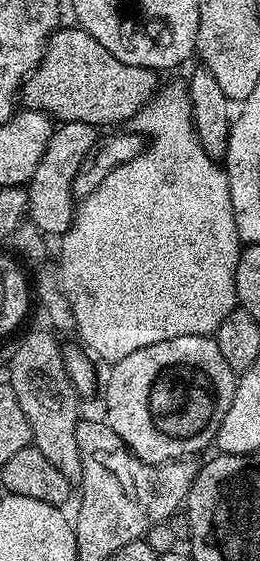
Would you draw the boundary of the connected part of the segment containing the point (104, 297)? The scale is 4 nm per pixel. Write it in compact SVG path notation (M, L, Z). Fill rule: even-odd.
M180 85L166 90L152 101L147 102L136 113L135 133L148 137L144 151L138 156L134 156L134 160L114 168L114 172L110 172L110 176L106 176L106 180L102 180L102 184L98 184L98 188L94 188L94 192L90 192L90 196L83 198L75 207L70 228L59 239L58 273L62 288L66 292L66 300L70 300L70 308L74 308L75 333L80 334L81 340L85 342L83 345L97 359L105 358L105 363L108 364L130 356L130 352L138 352L138 348L146 348L150 344L158 344L162 340L174 340L178 336L215 335L222 320L226 320L226 316L230 316L230 312L237 309L238 306L234 288L234 272L238 268L238 256L242 249L242 243L238 236L238 228L234 224L234 208L230 204L230 184L227 176L224 175L223 165L210 156L206 156L206 152L202 152L202 144L198 144L196 125L192 123L192 109L187 89Z

